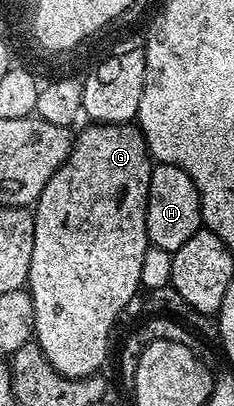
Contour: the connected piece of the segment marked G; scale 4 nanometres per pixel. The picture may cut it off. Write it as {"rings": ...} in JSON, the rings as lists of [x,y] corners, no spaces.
{"rings":[[[103,122],[89,124],[89,127],[80,135],[74,137],[73,147],[67,156],[67,160],[47,180],[43,192],[37,197],[35,209],[32,211],[35,224],[35,248],[31,248],[31,268],[27,289],[33,301],[33,332],[35,341],[45,354],[45,359],[55,367],[59,373],[68,378],[86,378],[89,374],[98,373],[102,369],[105,357],[109,354],[109,333],[117,326],[117,317],[123,312],[127,300],[138,297],[141,281],[139,271],[143,264],[143,252],[150,246],[147,228],[145,227],[145,213],[147,212],[147,200],[149,199],[149,181],[154,163],[151,161],[149,148],[145,144],[145,137],[140,129],[133,124],[120,122]]]}

